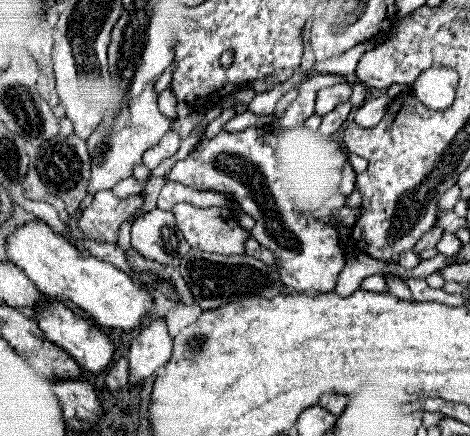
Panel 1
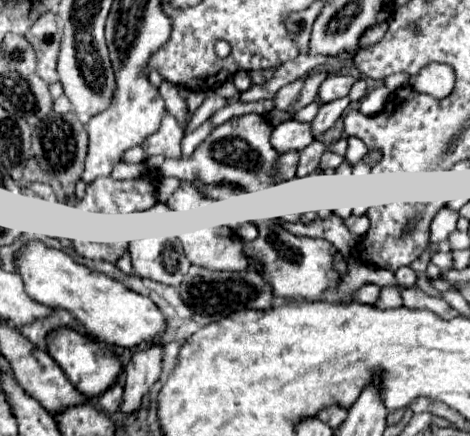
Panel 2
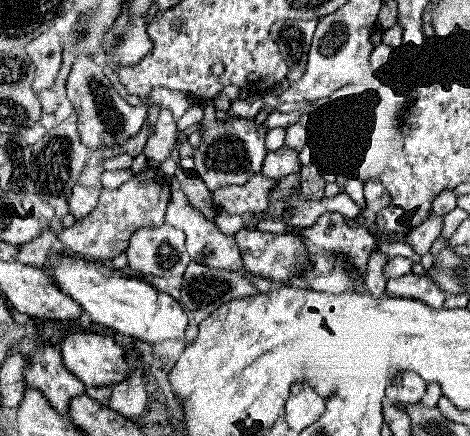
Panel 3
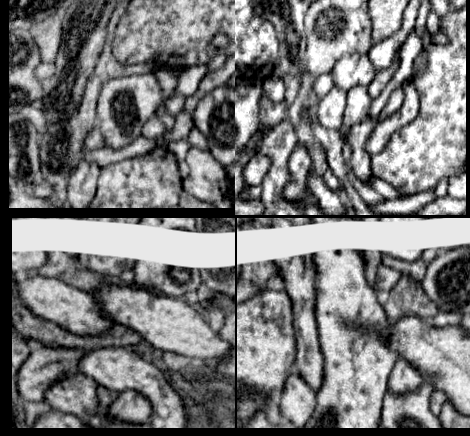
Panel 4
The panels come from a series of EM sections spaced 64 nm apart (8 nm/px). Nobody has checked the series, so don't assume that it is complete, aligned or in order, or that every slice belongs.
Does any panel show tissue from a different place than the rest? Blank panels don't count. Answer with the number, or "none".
none

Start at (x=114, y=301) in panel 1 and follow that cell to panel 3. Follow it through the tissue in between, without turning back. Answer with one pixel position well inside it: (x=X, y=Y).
(x=130, y=306)

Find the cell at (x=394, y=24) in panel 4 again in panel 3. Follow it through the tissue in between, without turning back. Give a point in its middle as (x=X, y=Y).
(x=393, y=38)

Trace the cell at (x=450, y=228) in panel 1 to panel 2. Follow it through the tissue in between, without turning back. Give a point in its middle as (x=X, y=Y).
(x=459, y=240)

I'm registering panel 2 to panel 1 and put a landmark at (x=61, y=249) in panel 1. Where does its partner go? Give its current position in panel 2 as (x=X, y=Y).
(x=61, y=260)

